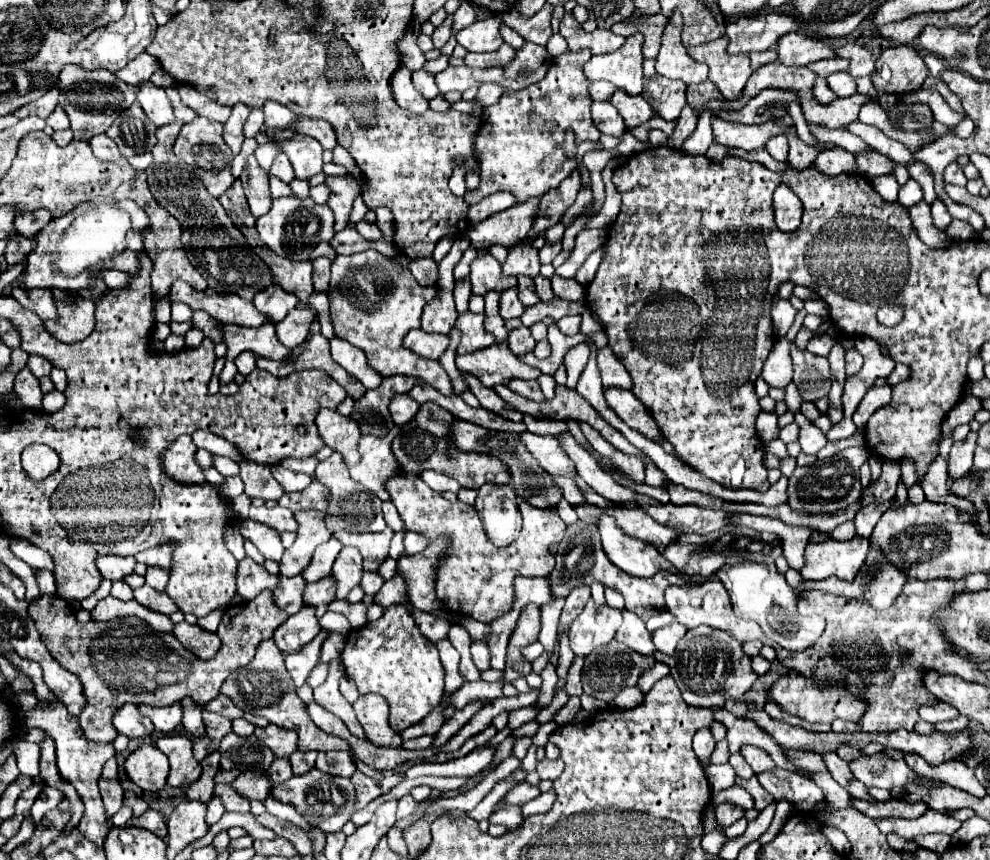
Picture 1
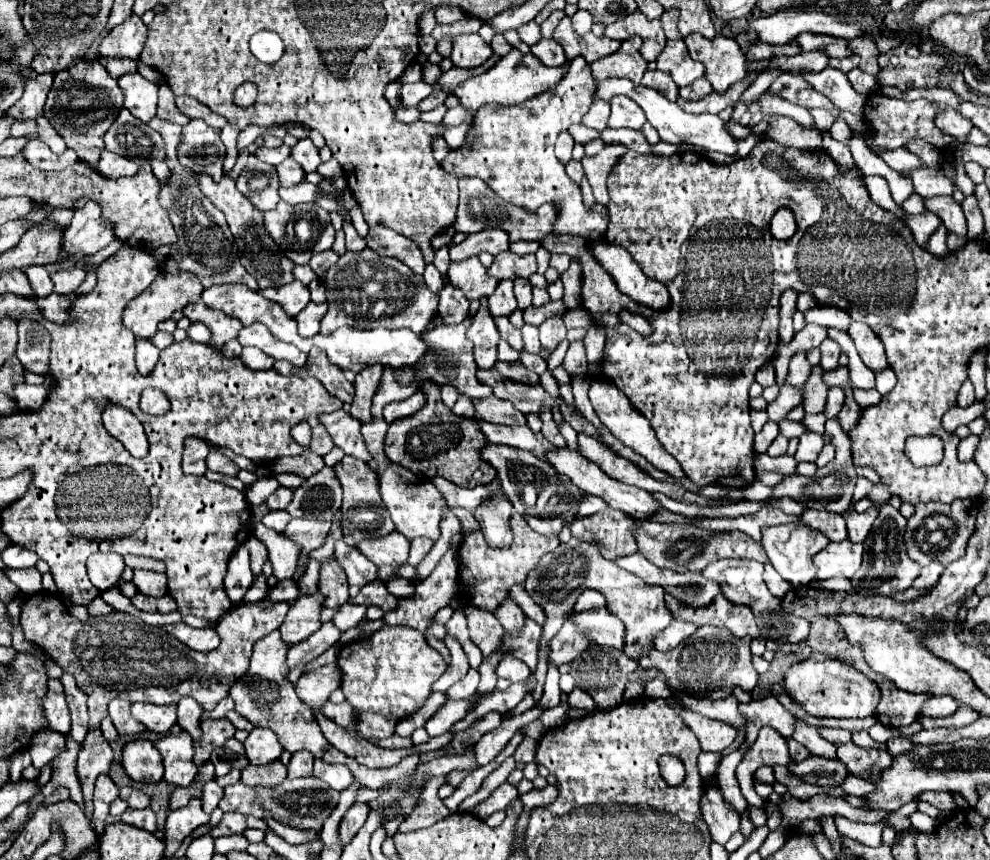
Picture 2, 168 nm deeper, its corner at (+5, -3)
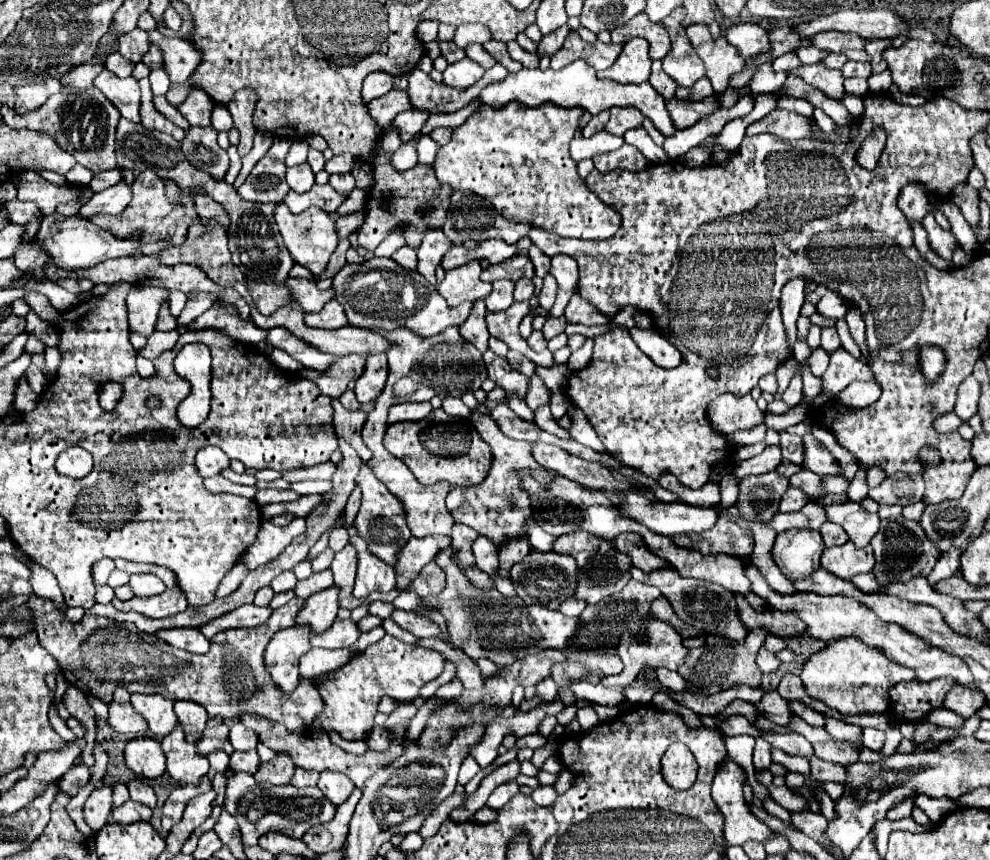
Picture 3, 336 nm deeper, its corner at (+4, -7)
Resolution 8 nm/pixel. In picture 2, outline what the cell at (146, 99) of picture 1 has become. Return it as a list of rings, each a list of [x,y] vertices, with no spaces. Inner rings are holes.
[[[128,73],[118,79],[118,85],[124,91],[124,107],[144,123],[150,123],[156,117],[158,85],[144,79],[140,73]]]

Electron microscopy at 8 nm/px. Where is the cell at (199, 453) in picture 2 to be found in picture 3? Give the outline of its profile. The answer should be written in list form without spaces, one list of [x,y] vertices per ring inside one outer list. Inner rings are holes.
[[[203,447],[197,457],[197,469],[201,477],[213,477],[219,475],[223,469],[229,467],[229,457],[219,447]]]

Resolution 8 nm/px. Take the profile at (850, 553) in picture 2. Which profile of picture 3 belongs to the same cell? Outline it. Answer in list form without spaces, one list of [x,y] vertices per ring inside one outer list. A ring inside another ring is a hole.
[[[847,541],[841,547],[825,549],[821,555],[821,565],[837,577],[851,579],[859,573],[871,571],[875,567],[875,557],[871,545],[857,549],[851,541]]]

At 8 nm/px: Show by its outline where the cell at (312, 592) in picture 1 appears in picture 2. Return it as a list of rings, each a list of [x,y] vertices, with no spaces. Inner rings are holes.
[[[330,561],[320,567],[318,591],[324,595],[324,607],[340,607],[348,601],[348,583],[342,569],[336,561]]]

